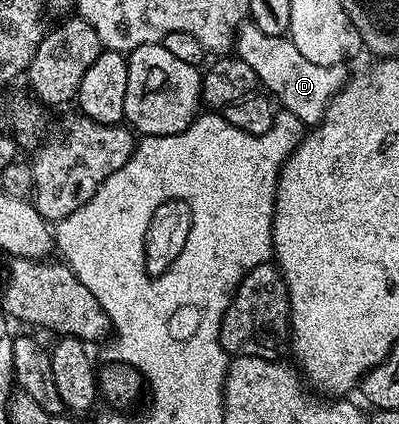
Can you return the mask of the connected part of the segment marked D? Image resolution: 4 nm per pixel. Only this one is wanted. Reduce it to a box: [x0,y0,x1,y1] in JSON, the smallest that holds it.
[236,23,348,127]

